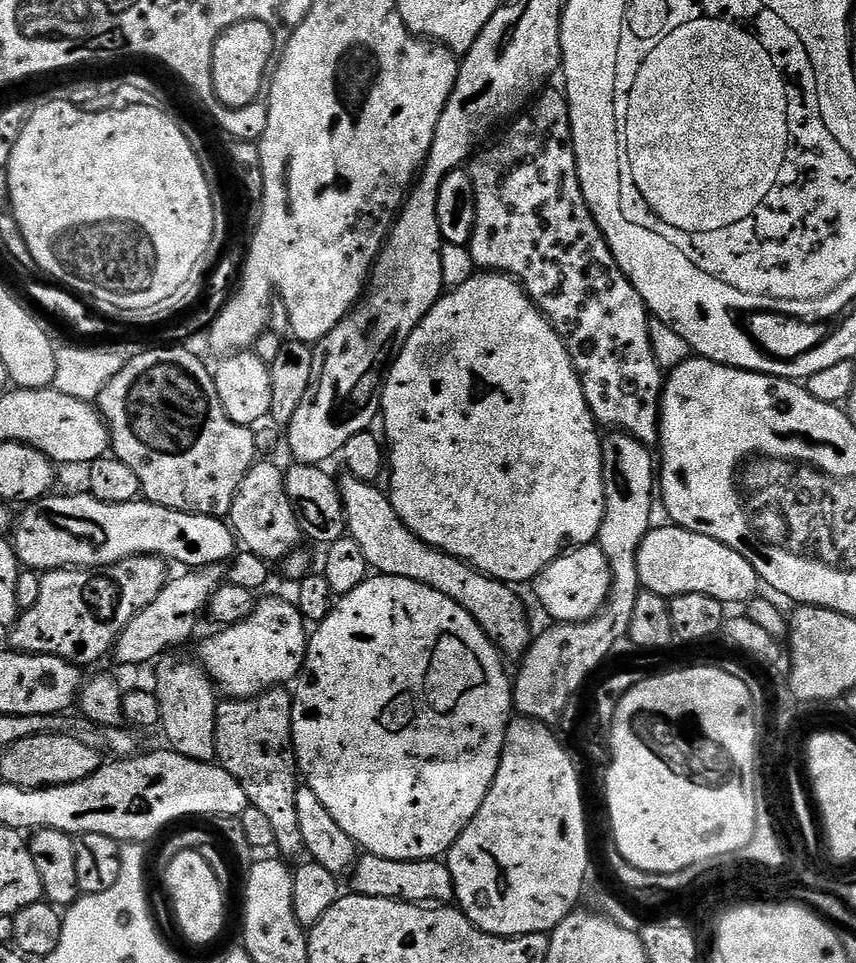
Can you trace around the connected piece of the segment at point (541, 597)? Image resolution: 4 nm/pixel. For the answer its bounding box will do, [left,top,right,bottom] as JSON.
[534,543,612,624]

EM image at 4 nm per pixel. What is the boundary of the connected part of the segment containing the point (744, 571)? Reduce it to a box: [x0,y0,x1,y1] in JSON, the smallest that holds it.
[638,526,761,605]

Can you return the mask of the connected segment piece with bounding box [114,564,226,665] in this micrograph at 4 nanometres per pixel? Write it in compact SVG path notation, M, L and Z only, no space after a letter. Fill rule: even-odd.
M207 564L199 570L188 570L185 576L173 575L164 585L158 598L139 612L122 630L116 640L114 657L120 664L148 664L159 661L165 654L171 653L179 644L184 644L196 628L196 619L207 609L210 598L225 583L224 564Z

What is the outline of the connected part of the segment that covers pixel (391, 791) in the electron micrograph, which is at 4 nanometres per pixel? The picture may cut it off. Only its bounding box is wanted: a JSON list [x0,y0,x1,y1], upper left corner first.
[292,575,514,860]

